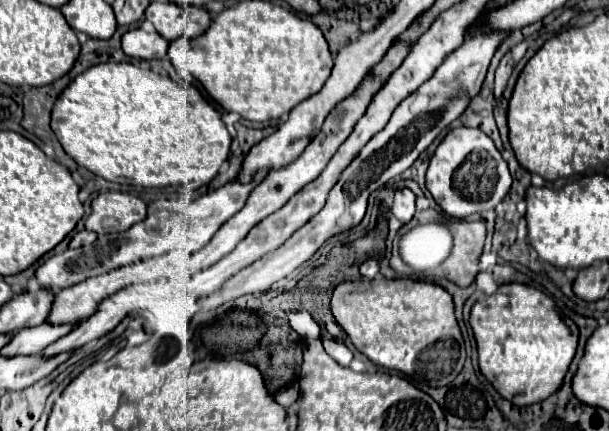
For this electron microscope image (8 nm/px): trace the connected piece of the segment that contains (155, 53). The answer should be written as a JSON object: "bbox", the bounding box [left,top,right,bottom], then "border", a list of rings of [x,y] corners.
{"bbox":[122,28,170,60],"border":[[[142,28],[130,30],[122,36],[122,50],[132,58],[144,60],[162,60],[168,54],[170,42],[158,32],[144,32]]]}

